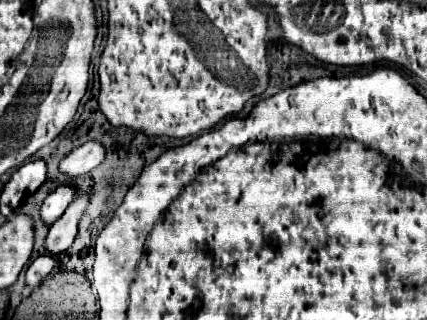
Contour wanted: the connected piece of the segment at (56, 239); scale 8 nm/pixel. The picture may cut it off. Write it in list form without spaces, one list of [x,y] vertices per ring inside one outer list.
[[[86,195],[74,199],[74,201],[70,203],[70,207],[66,209],[66,213],[60,217],[60,221],[56,221],[54,227],[50,227],[48,237],[46,237],[46,241],[44,241],[44,249],[46,249],[50,255],[56,257],[56,255],[64,253],[64,251],[72,245],[72,241],[74,241],[74,237],[76,237],[76,233],[78,233],[80,215],[82,215],[82,211],[84,211],[86,207],[88,207],[88,197],[86,197]]]

